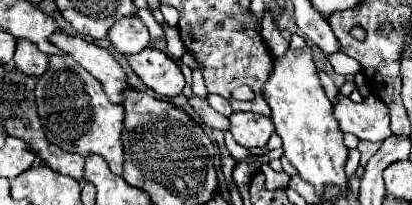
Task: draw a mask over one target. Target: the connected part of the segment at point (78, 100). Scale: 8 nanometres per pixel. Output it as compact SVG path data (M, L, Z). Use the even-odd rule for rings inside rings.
M49 55L49 67L37 81L37 111L45 129L47 139L79 155L97 153L101 155L115 175L121 175L123 165L123 107L111 103L101 89L101 83L85 71L71 55Z

